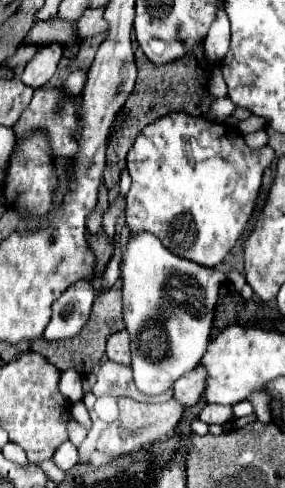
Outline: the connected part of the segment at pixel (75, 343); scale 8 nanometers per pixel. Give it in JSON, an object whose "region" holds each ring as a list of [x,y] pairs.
{"region":[[[122,281],[114,283],[106,293],[96,297],[92,315],[86,321],[86,325],[82,327],[82,333],[78,333],[78,337],[70,337],[66,341],[54,341],[54,343],[40,337],[38,341],[32,341],[32,351],[42,353],[42,357],[46,357],[46,361],[54,363],[60,373],[66,371],[66,369],[76,369],[80,375],[88,375],[98,365],[100,357],[104,355],[106,339],[120,329],[124,329],[124,321],[122,321]]]}

